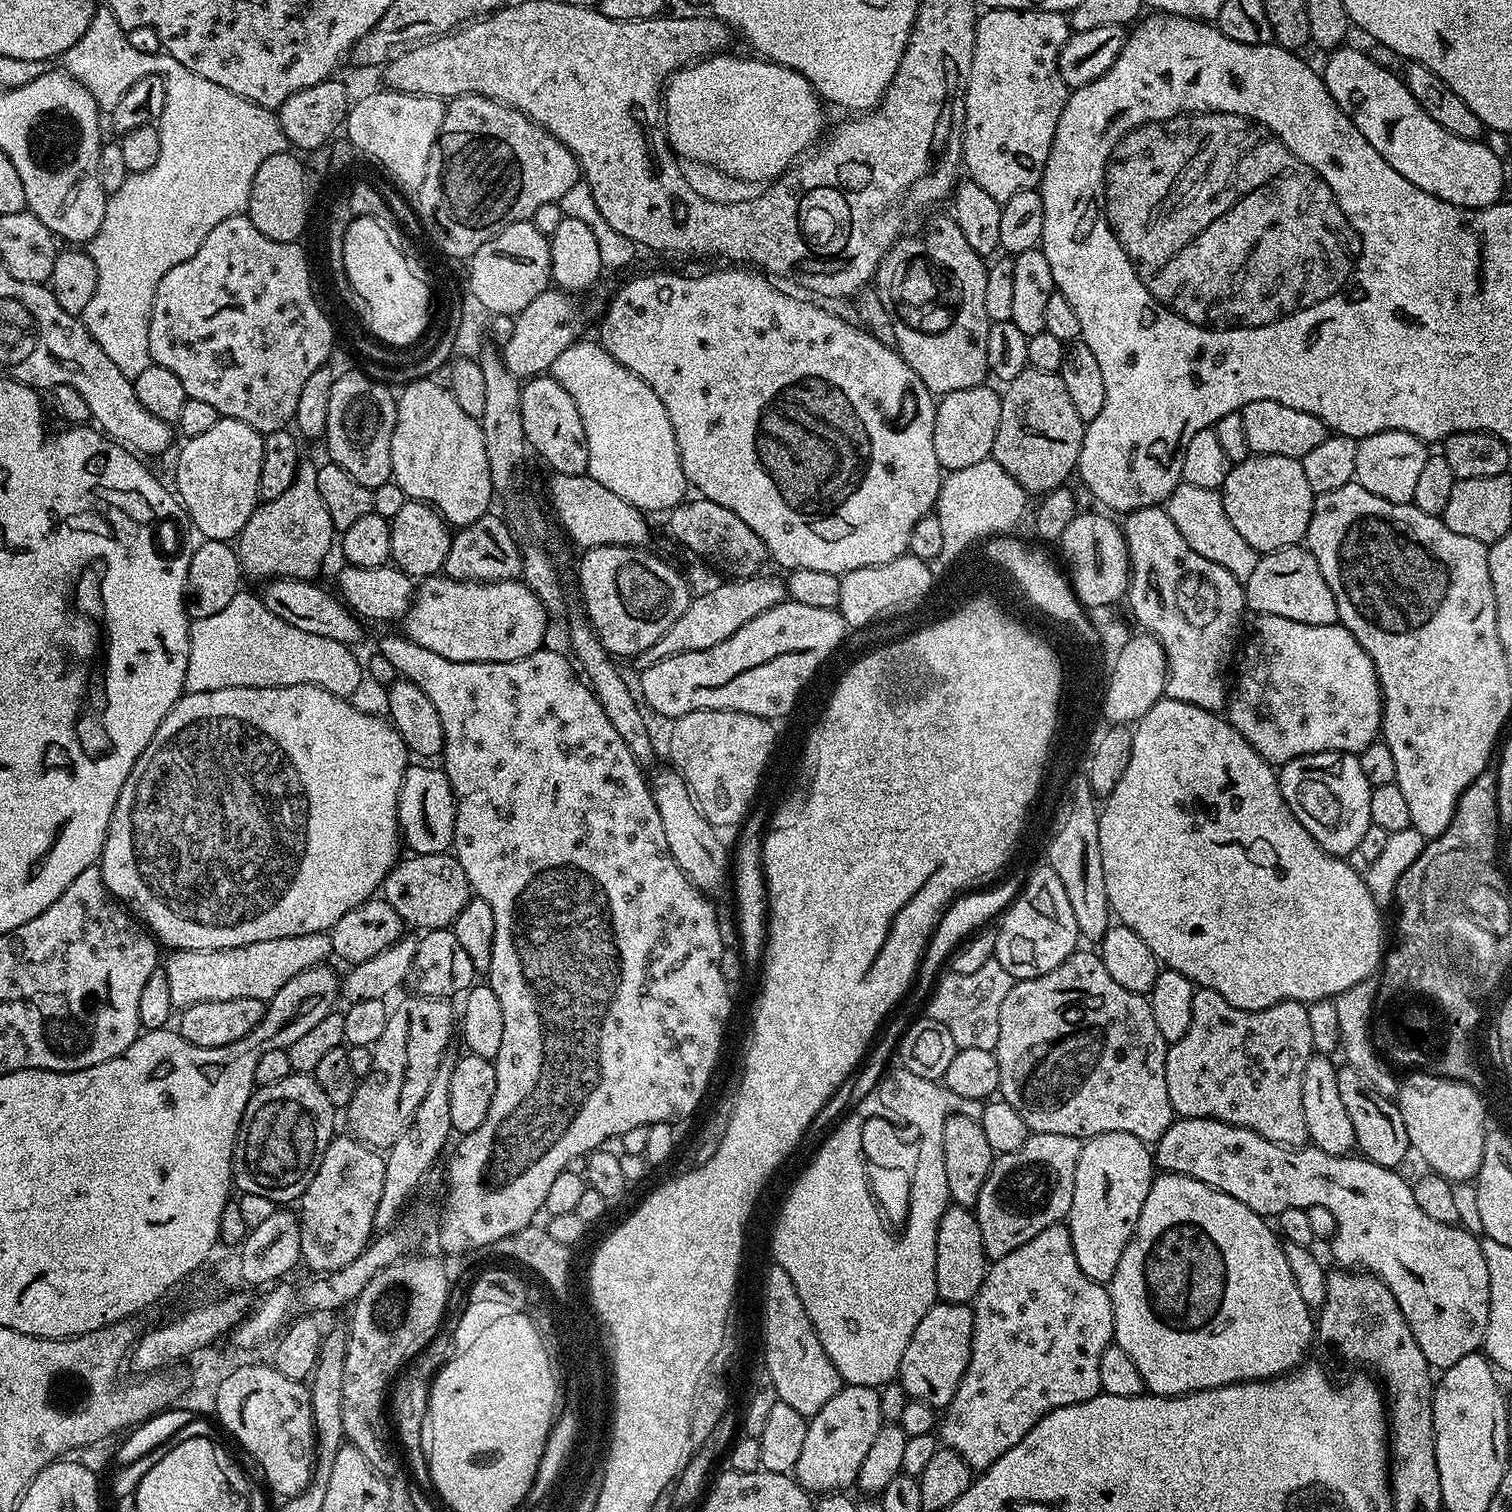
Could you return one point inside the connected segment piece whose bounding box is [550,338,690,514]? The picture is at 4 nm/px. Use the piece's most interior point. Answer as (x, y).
(633, 452)

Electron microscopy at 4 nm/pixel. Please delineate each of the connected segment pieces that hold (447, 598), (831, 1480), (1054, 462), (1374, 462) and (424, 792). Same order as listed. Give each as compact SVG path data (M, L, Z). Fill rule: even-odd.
M437 574L419 581L412 605L402 618L402 632L409 640L418 642L418 646L426 646L426 650L434 650L434 654L442 654L442 658L450 658L450 662L502 662L526 658L545 647L548 620L550 613L523 579L479 584Z
M844 1384L834 1398L808 1420L806 1442L794 1469L794 1479L809 1494L827 1494L853 1487L862 1461L883 1423L879 1391L871 1384Z
M1026 367L1008 382L1007 390L1000 397L1000 405L1002 414L998 418L998 434L994 438L991 459L996 460L998 466L1002 466L1002 470L1006 470L1006 474L1010 474L1010 478L1018 481L1029 494L1045 494L1067 485L1068 475L1077 471L1080 462L1086 421L1078 418L1073 404L1070 403L1070 393L1066 391L1059 374Z
M1402 430L1370 434L1358 443L1355 483L1370 490L1370 494L1378 494L1378 498L1386 498L1386 502L1411 504L1422 466L1426 466L1430 455L1428 448L1425 441Z
M424 762L416 763L405 770L400 796L396 799L396 821L400 823L400 835L409 853L426 855L448 852L456 821L456 796L444 771L439 767L427 768Z

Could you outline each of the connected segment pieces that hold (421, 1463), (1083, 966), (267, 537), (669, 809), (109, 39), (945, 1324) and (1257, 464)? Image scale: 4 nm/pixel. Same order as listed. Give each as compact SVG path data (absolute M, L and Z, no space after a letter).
M446 1332L437 1333L435 1339L423 1349L414 1363L405 1371L404 1378L399 1377L393 1385L388 1400L388 1414L397 1443L402 1444L406 1464L412 1474L413 1485L425 1492L431 1491L432 1479L430 1478L428 1463L425 1460L425 1454L421 1446L422 1422L425 1421L426 1410L429 1406L429 1390L431 1382L435 1379L436 1373L441 1365L448 1358L452 1349L451 1335Z
M1077 950L1070 954L1070 958L1066 958L1066 962L1062 962L1062 966L1054 966L1054 970L1050 970L1050 974L1042 974L1038 978L1030 978L1029 980L1015 981L1010 994L1006 994L1005 1000L1002 1001L1002 1010L998 1014L998 1042L995 1050L996 1061L998 1062L998 1078L1000 1079L999 1095L1010 1106L1014 1106L1014 1110L1018 1110L1018 1114L1022 1114L1022 1122L1026 1122L1029 1133L1045 1132L1046 1134L1066 1134L1067 1136L1087 1138L1098 1134L1125 1132L1126 1134L1134 1134L1134 1138L1139 1140L1155 1142L1162 1138L1162 1134L1166 1134L1166 1130L1172 1125L1174 1119L1172 1103L1166 1094L1166 1054L1168 1053L1168 1045L1168 1041L1164 1040L1162 1033L1158 1031L1158 1025L1154 1023L1154 1010L1150 1010L1148 996L1139 992L1131 992L1123 986L1118 986L1118 982L1114 982L1114 978L1110 978L1110 973L1106 971L1106 966L1100 961L1100 957L1095 951L1083 952L1083 950Z
M308 458L301 459L290 490L278 494L278 498L263 501L240 531L235 550L245 577L267 582L277 578L312 580L319 574L328 551L334 548L334 529L330 510L326 510L326 502L322 502L322 494L318 494L316 470L315 463L311 464Z
M665 766L656 777L651 777L652 797L658 806L658 818L662 818L662 830L666 830L666 846L678 862L681 870L688 875L694 887L705 894L713 894L730 876L730 852L724 849L717 829L708 821L696 798L688 788L679 772L671 766Z
M97 7L93 11L90 26L86 26L86 34L82 34L82 38L78 42L74 42L74 46L70 46L70 50L64 52L62 68L73 79L84 82L87 81L88 76L88 60L100 60L100 80L104 84L116 84L119 80L124 79L124 81L131 82L147 76L161 76L164 79L166 102L162 106L162 114L158 121L161 142L158 160L148 170L133 172L128 175L126 182L122 182L122 186L118 186L118 190L107 197L102 214L102 224L98 226L98 232L94 234L92 240L87 241L86 244L86 251L94 262L94 270L97 272L97 286L94 287L93 297L90 298L90 302L86 303L82 315L84 325L88 333L94 338L94 342L98 342L98 346L102 346L106 358L110 358L110 362L114 362L114 366L118 366L118 370L122 370L122 374L135 378L138 374L142 374L142 370L146 370L152 364L150 358L150 314L154 306L154 294L158 290L158 282L162 282L162 278L166 278L166 274L170 274L170 270L174 270L174 266L178 266L178 262L186 262L186 258L193 256L198 250L198 246L202 246L202 242L206 242L206 234L210 234L210 230L214 230L214 226L218 226L218 222L226 222L226 218L247 213L250 202L250 186L254 182L254 174L258 174L258 166L262 166L262 162L266 162L266 158L270 158L270 154L289 151L290 145L286 134L282 134L280 117L273 109L258 106L254 102L226 90L226 86L218 86L218 82L210 82L210 78L198 78L198 74L194 74L194 70L186 70L186 66L182 66L182 62L178 62L178 58L161 54L159 51L156 51L157 53L139 52L138 49L132 48L128 36L129 33L116 21L109 8Z
M933 1303L929 1312L916 1322L914 1334L909 1336L906 1350L900 1354L900 1371L898 1383L904 1387L904 1392L914 1400L926 1402L930 1407L943 1410L954 1398L958 1386L962 1382L962 1374L966 1374L966 1366L972 1353L972 1335L974 1334L974 1318L972 1309L966 1304Z
M1249 455L1241 464L1231 465L1220 496L1231 526L1259 554L1299 545L1308 535L1314 493L1299 460Z

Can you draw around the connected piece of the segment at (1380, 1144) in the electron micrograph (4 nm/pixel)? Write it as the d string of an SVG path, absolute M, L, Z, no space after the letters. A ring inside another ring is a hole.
M1347 1066L1337 1067L1338 1090L1342 1093L1342 1103L1346 1106L1346 1114L1350 1114L1350 1122L1354 1122L1354 1134L1359 1153L1367 1160L1373 1161L1383 1168L1395 1169L1407 1155L1411 1144L1406 1134L1406 1122L1402 1122L1400 1106L1395 1099L1383 1096L1358 1070Z

